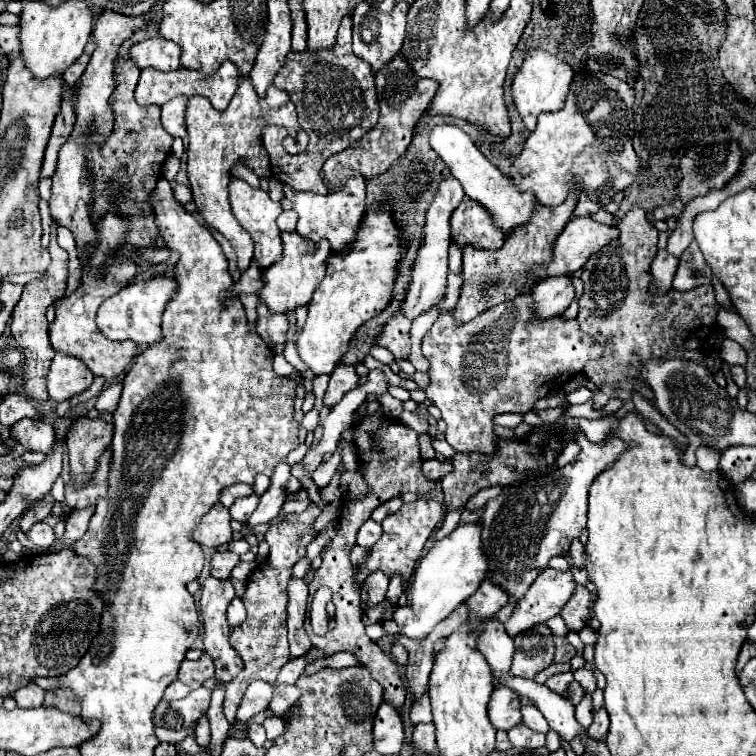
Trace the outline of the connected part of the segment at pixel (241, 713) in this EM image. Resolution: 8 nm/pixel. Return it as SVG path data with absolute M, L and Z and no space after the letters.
M252 681L250 687L246 689L244 697L242 697L236 721L246 723L256 713L266 711L268 703L270 703L270 697L272 697L272 685L268 681Z

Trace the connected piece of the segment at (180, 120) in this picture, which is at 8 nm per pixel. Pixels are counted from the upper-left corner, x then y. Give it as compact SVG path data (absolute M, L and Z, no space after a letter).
M180 95L162 105L162 125L164 125L164 129L166 129L172 137L182 137L182 139L186 139L184 107L186 107L186 99L180 97Z

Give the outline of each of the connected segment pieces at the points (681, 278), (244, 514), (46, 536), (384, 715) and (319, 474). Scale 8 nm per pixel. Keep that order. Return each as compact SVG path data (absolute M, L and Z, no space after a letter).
M694 241L688 247L688 251L684 251L684 255L680 257L680 265L674 275L672 289L674 291L688 291L688 289L694 289L696 283L710 283L712 277L714 277L712 269L708 269L704 255L702 255L698 243Z
M250 495L250 497L244 497L244 499L236 499L234 505L230 507L232 519L236 519L240 523L246 523L248 517L252 515L252 511L256 509L256 503L258 503L258 495Z
M40 521L40 523L36 523L36 525L28 531L28 539L30 539L34 545L50 547L50 545L54 543L56 535L54 535L54 529L52 529L52 525L50 525L50 523Z
M384 701L374 719L374 749L380 755L392 755L400 753L402 743L404 743L404 727L400 711Z
M337 447L334 455L332 455L324 465L320 465L320 467L312 473L312 481L314 481L318 487L328 485L330 479L332 479L332 475L334 475L334 471L338 469L338 465L340 465L341 461L341 449Z

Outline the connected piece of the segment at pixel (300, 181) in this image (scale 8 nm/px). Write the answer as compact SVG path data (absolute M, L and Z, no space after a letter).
M346 15L340 23L334 47L322 51L290 49L282 69L274 79L274 85L288 91L290 101L296 105L298 123L308 133L310 143L304 153L290 155L283 148L282 141L287 136L295 136L297 132L275 125L264 127L262 141L268 151L272 177L298 191L314 191L320 195L328 193L328 187L320 177L324 161L330 155L344 151L344 147L348 147L350 143L358 141L378 121L378 95L374 87L372 67L364 63L364 59L354 55L350 29L352 17Z

